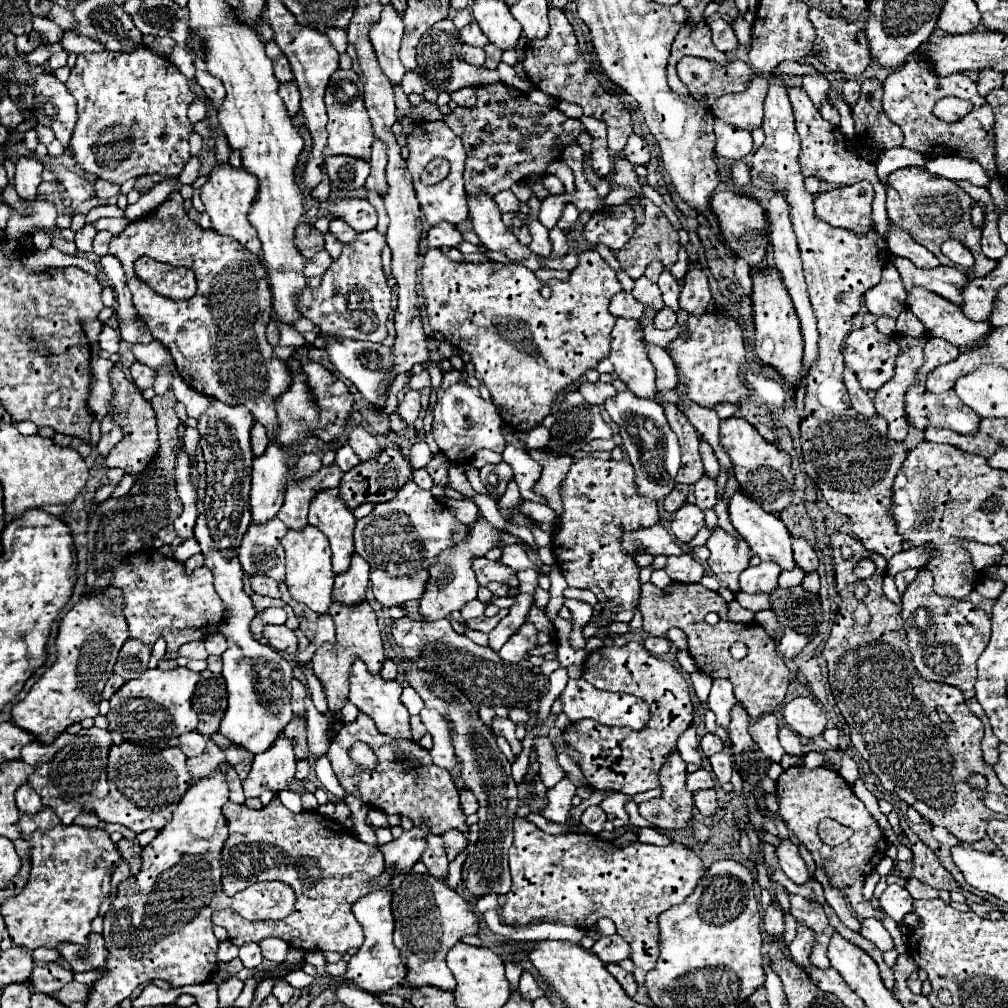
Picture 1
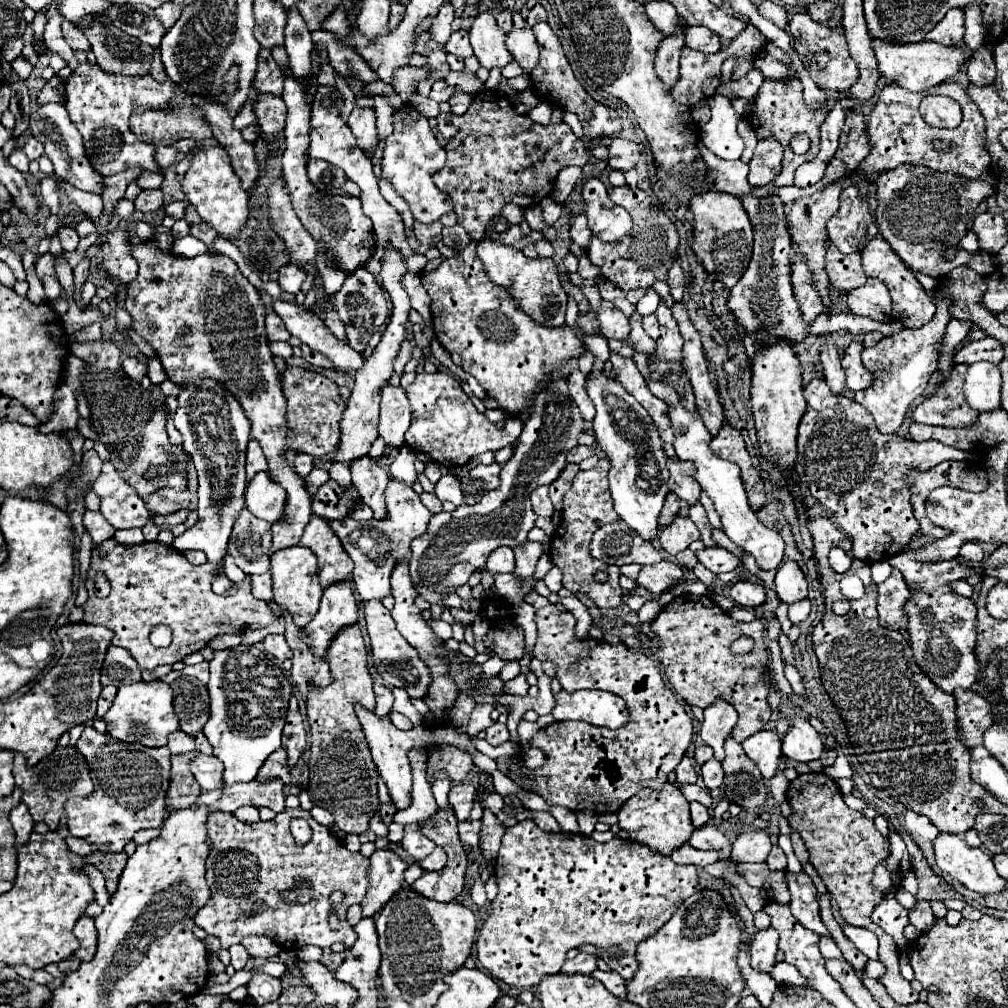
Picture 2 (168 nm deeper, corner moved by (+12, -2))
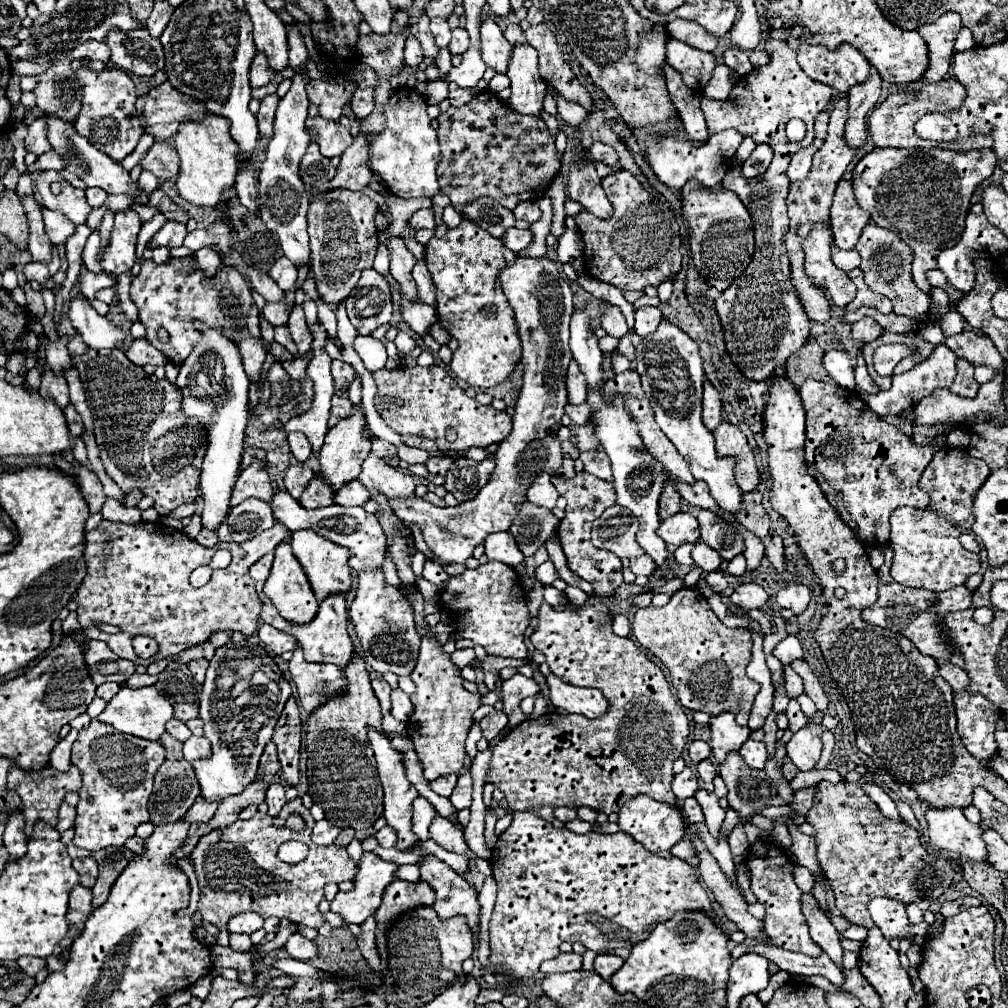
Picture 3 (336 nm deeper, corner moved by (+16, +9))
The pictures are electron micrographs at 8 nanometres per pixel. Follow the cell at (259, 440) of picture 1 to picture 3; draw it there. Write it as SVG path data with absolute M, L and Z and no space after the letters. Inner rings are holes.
M252 460L252 464L248 468L244 468L238 476L238 482L234 486L234 492L232 492L232 500L230 504L236 506L240 504L242 500L246 500L248 496L256 496L264 502L270 500L272 496L272 484L270 484L270 476L268 476L268 468L262 460Z

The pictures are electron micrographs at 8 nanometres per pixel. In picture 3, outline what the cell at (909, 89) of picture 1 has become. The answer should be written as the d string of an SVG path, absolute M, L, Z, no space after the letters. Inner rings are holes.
M944 78L940 84L924 84L924 88L918 88L916 92L896 92L892 96L888 96L876 110L870 112L868 116L868 132L872 142L878 148L948 148L954 152L970 152L970 150L980 150L980 148L992 148L992 140L986 140L984 136L974 136L970 140L958 140L952 144L936 144L934 140L922 140L916 136L914 132L914 124L922 118L922 114L930 114L930 112L942 112L942 114L950 114L954 110L960 108L960 104L964 102L966 90L964 86L956 80L956 78Z

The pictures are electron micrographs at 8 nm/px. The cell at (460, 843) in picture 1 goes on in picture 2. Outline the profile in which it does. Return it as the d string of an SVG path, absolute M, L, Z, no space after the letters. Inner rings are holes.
M436 847L426 859L420 861L420 867L424 871L440 871L440 869L444 869L444 865L446 865L446 853L442 847Z

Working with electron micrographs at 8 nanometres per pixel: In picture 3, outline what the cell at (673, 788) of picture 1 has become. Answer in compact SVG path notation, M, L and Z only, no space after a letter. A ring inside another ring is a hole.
M632 796L618 814L618 826L622 832L630 834L636 842L640 842L650 852L668 852L680 838L686 834L684 812L676 804L664 804L660 800L652 800L650 796Z

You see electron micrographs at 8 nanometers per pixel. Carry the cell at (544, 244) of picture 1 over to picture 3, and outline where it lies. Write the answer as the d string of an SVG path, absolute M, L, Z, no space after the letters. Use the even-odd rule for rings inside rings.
M508 228L506 236L502 238L506 248L512 250L514 254L518 254L520 250L528 248L528 244L532 244L532 232L530 230L518 230L518 228Z

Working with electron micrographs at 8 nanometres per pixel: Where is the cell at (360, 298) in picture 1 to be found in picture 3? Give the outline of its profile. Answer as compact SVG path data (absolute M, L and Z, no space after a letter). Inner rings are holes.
M374 268L364 270L358 280L358 286L352 290L352 296L348 296L348 300L346 300L346 312L358 334L372 334L382 324L388 324L390 316L392 316L390 282L382 274L378 274Z

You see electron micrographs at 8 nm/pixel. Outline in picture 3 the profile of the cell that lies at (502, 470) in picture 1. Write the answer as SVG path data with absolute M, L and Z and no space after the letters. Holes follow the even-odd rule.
M464 456L456 458L446 474L446 490L456 496L458 502L474 498L480 488L488 482L488 476L494 470L494 460L486 458L482 462L468 460Z

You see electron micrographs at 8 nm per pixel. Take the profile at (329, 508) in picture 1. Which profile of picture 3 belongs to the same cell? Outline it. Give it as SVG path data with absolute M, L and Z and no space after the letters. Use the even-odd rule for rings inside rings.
M296 530L296 532L292 532L292 550L294 550L296 558L300 560L318 602L322 602L330 594L350 590L352 574L350 574L350 566L348 566L348 558L350 558L348 548L332 544L330 540L324 540L320 534L316 534L312 530Z

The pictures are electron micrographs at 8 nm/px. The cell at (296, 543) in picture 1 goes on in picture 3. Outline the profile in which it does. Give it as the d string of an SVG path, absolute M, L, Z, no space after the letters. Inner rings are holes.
M280 542L274 550L274 564L272 564L272 572L264 584L264 594L272 600L272 604L278 608L278 612L290 622L308 624L318 612L318 602L314 598L312 586L308 584L308 578L304 576L304 570L302 570L300 562L296 560L288 542Z

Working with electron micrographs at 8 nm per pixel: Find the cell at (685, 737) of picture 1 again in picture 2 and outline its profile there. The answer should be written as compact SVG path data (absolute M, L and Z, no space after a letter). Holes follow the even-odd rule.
M686 755L682 761L680 761L680 765L676 767L676 787L680 789L682 785L686 785L686 783L696 783L698 781L698 775L696 775L696 769L694 769L694 763L692 763L692 759Z

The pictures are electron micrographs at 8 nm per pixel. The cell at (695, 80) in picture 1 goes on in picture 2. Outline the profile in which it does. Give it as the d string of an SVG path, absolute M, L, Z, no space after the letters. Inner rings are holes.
M752 67L740 81L730 81L728 85L720 85L718 87L718 93L752 99L752 97L756 97L762 81L764 81L764 75L756 67Z

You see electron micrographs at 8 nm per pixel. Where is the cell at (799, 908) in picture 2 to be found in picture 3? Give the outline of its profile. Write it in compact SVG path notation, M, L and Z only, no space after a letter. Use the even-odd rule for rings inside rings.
M802 894L800 896L800 904L802 904L802 912L808 920L810 926L810 936L812 940L832 958L836 960L836 964L842 968L842 946L840 946L840 938L836 928L832 926L832 922L828 920L828 916L820 910L816 898L812 894Z

